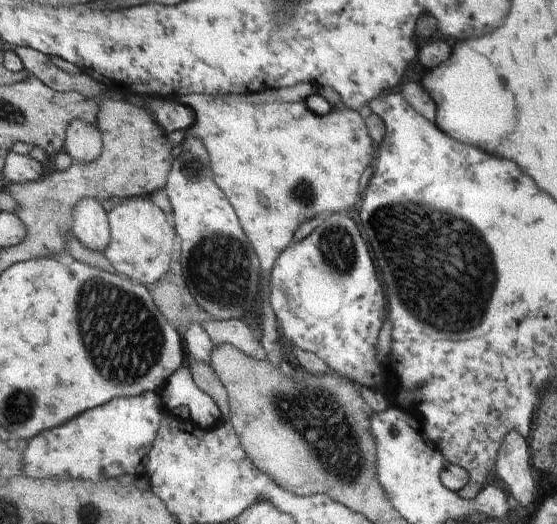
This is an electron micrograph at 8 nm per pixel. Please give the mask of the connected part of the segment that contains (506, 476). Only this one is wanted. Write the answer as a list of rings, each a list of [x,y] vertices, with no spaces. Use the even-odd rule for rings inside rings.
[[[508,431],[503,436],[494,471],[520,506],[528,506],[532,502],[536,479],[526,438],[516,431]]]

